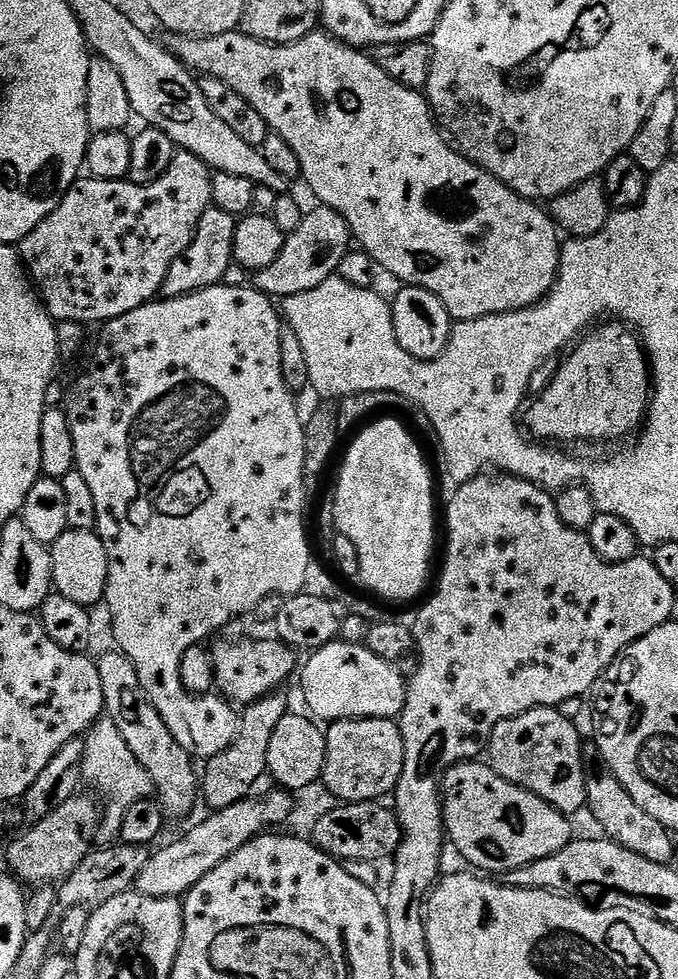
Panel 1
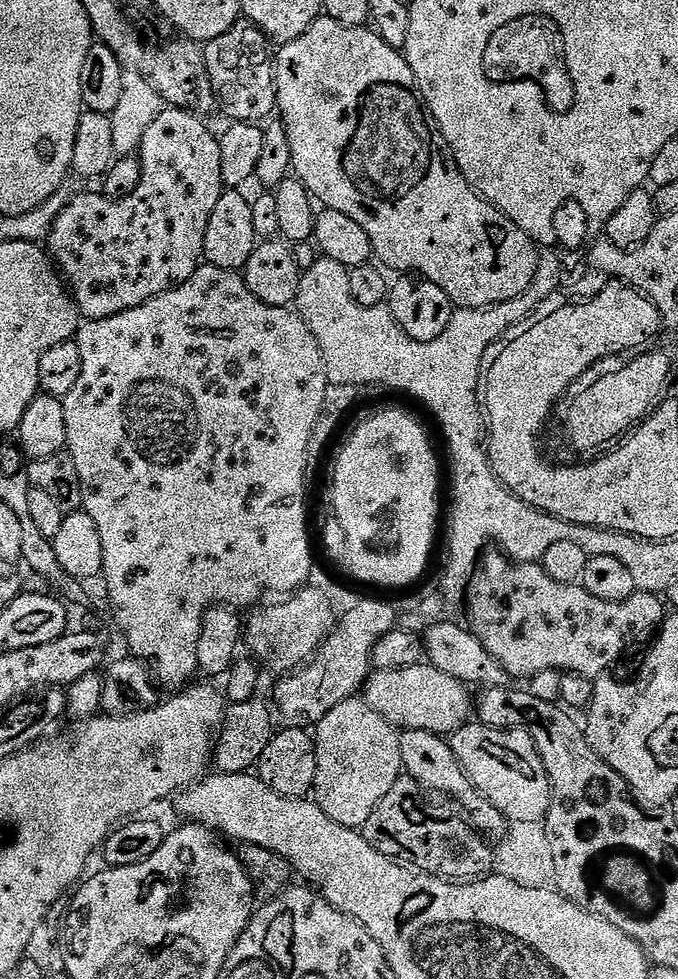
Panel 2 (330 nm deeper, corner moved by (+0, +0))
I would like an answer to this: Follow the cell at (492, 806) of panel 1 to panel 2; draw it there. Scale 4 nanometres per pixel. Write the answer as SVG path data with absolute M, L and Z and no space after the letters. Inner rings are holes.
M410 728L400 732L400 745L402 746L404 772L414 777L421 788L429 793L436 792L432 794L451 798L461 809L464 807L463 811L470 817L472 827L485 837L493 838L492 836L496 836L495 838L500 838L504 836L506 832L504 815L472 785L466 770L462 770L451 743L443 735Z

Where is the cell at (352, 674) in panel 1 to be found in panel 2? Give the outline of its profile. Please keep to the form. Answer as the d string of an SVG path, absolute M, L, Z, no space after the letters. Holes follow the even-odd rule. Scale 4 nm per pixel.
M428 662L394 672L373 671L362 689L362 699L398 730L417 728L437 734L451 734L465 723L464 711L469 711L469 689L454 677L440 673Z

